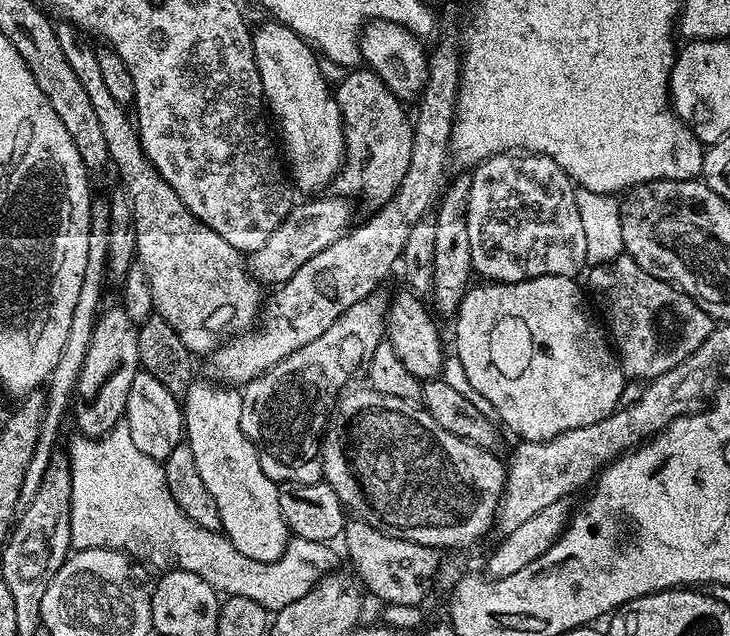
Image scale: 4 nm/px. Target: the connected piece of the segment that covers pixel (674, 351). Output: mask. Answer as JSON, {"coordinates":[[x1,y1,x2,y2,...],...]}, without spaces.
{"coordinates":[[627,254,605,264,591,265,587,269,587,276,587,291,590,296,592,291,593,298,604,307,603,323,625,377,632,379,633,376,634,379,640,380,639,382,647,382,656,376,666,374,666,370,674,370,674,366,690,358,690,354,694,354,694,350,698,350,698,346,702,346,702,342,706,342,706,338,712,333,714,321,706,314,706,310,698,307,675,284,667,284,665,280,646,274,646,270,639,268]]}

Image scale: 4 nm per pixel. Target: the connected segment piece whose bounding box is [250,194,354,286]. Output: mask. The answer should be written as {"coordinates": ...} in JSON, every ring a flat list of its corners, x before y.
{"coordinates":[[331,195,326,197,325,200,308,200,301,208,300,205,293,207,288,217,276,227,271,238,258,251,251,253,250,271,257,280,265,285,272,284,271,286,285,284,298,270,298,266,306,266,306,262,310,262,310,258,314,258,314,254,322,254,322,250,326,250,326,246,334,246,334,242,338,242,338,238,345,236,349,229,353,227,352,208,348,205,351,203,339,195]]}

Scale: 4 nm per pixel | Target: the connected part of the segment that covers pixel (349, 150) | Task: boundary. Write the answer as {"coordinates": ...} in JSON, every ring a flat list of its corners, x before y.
{"coordinates":[[352,70,334,88,334,95,344,123,344,162,336,175,334,188,341,197,361,196,371,206,388,203,398,190,406,170,410,170,410,150,412,149,412,120,404,113,405,105,388,89,371,70]]}

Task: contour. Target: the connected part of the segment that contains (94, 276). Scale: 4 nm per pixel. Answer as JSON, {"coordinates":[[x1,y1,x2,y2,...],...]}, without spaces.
{"coordinates":[[95,197,91,204,91,224,89,237,89,253,87,254,85,277,82,278,81,293,78,294,77,305,74,306,74,315,70,322,70,331,67,334,66,346,63,347,59,356,58,365,54,366,45,385,45,405,42,424,39,426,37,445,34,448,34,455,30,458,26,473,22,480,22,489,18,494,17,511,34,502,34,497,41,486,42,476,51,464,55,453,54,446,60,434,60,428,64,422,66,412,71,409,77,378,81,374,82,362,86,358,86,350,89,349,90,338,93,337,93,327,96,324,96,317,100,312,100,300,104,288,104,280,107,279,108,254,110,246,110,212,109,204,105,197]]}

